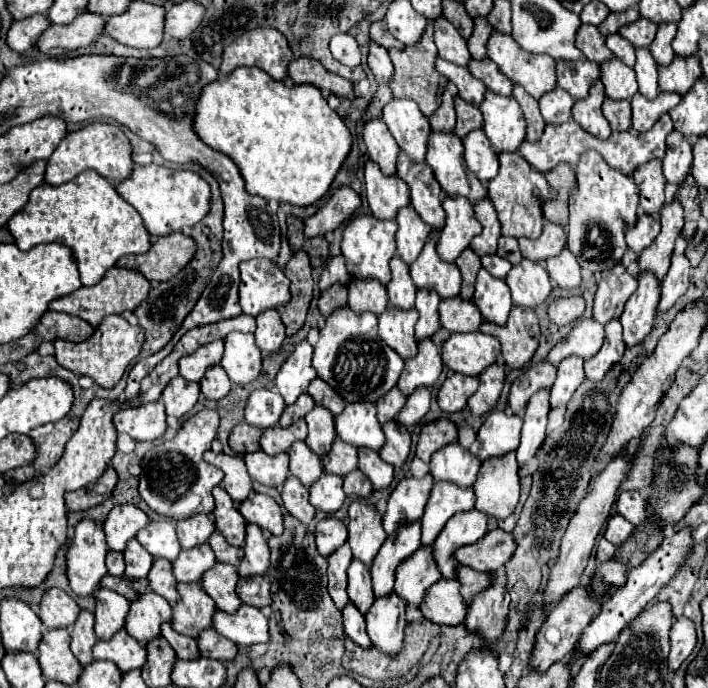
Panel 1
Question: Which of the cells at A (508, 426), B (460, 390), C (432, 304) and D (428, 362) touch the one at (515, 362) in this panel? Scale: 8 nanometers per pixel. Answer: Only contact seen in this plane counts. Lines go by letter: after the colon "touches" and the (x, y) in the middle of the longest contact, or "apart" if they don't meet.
A: apart
B: apart
C: apart
D: apart

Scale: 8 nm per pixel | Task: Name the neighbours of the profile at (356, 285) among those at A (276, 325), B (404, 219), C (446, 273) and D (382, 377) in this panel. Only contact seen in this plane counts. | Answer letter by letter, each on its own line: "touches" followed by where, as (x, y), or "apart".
A: apart
B: apart
C: apart
D: touches (363, 312)

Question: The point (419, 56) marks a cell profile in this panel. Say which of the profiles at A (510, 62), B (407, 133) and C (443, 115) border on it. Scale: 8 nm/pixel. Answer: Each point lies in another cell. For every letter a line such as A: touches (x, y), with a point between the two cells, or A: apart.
A: apart
B: touches (415, 103)
C: touches (439, 101)

